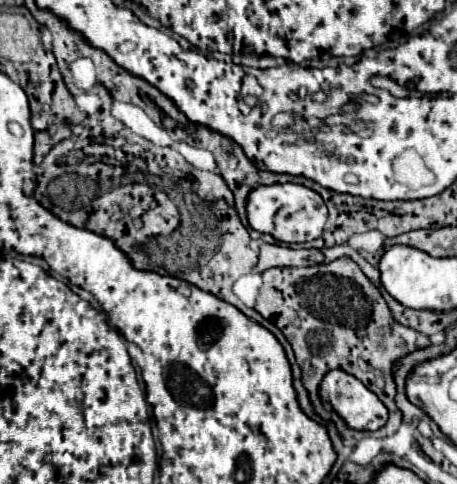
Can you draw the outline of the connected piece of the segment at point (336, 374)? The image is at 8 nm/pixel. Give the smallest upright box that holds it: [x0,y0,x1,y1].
[318,370,388,430]

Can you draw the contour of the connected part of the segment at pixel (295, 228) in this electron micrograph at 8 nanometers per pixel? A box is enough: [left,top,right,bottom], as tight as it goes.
[246,184,328,242]

